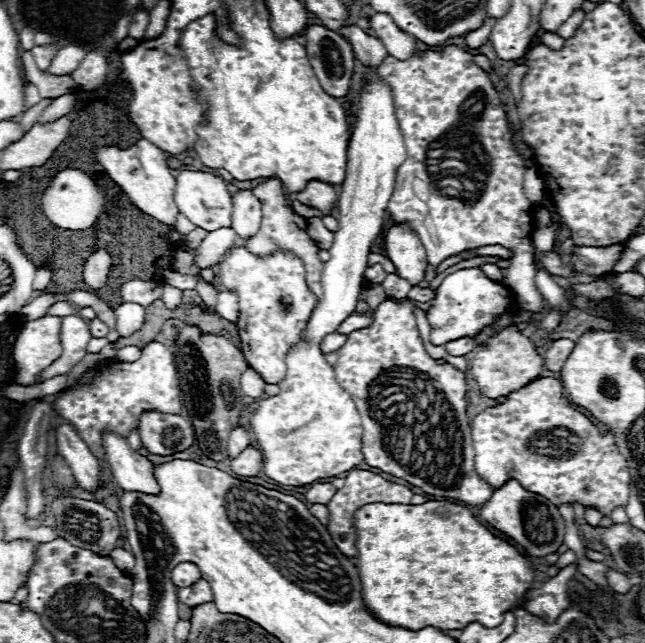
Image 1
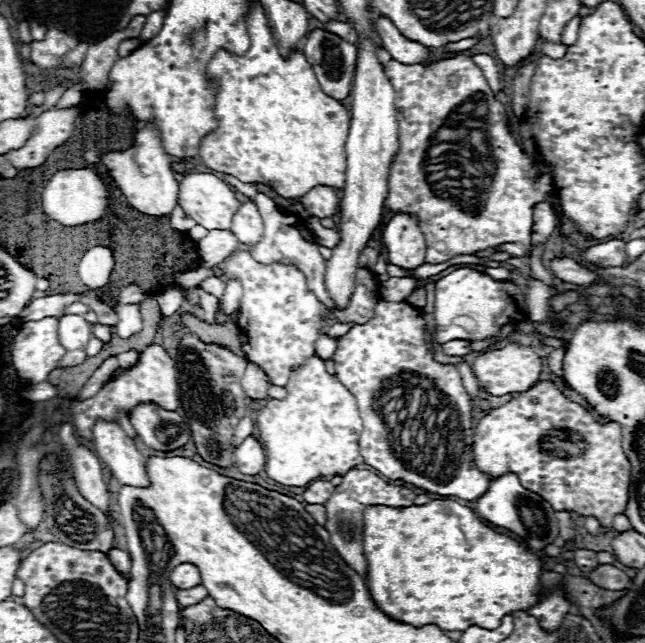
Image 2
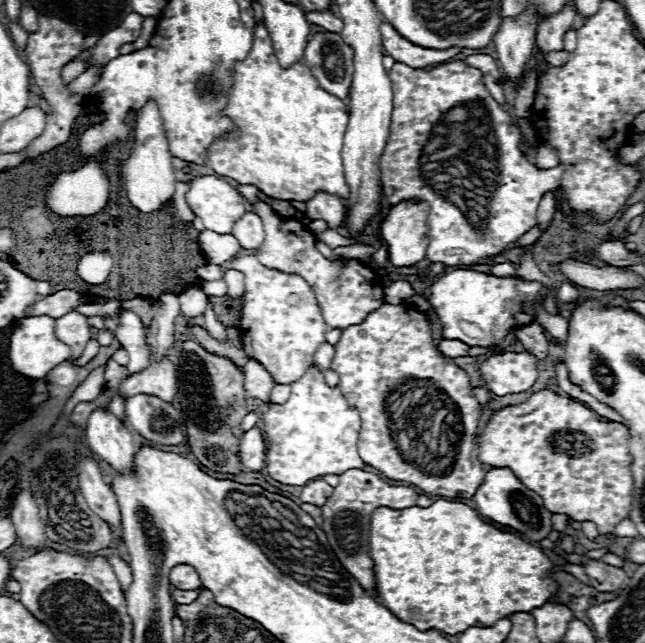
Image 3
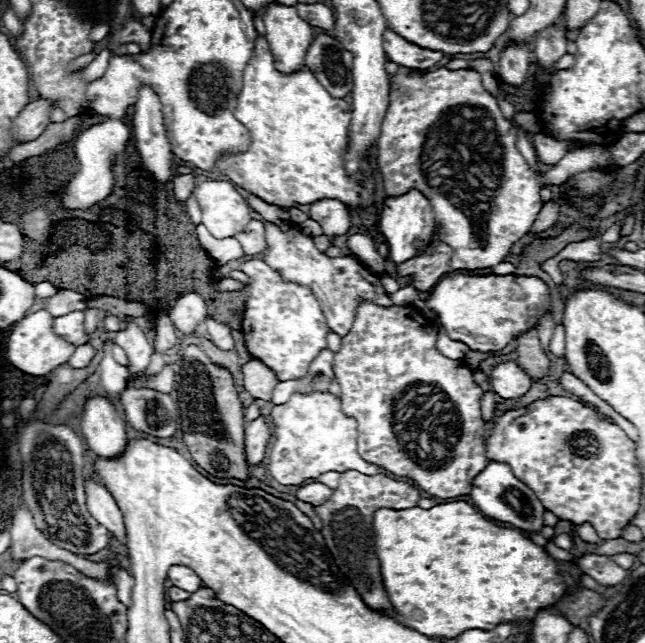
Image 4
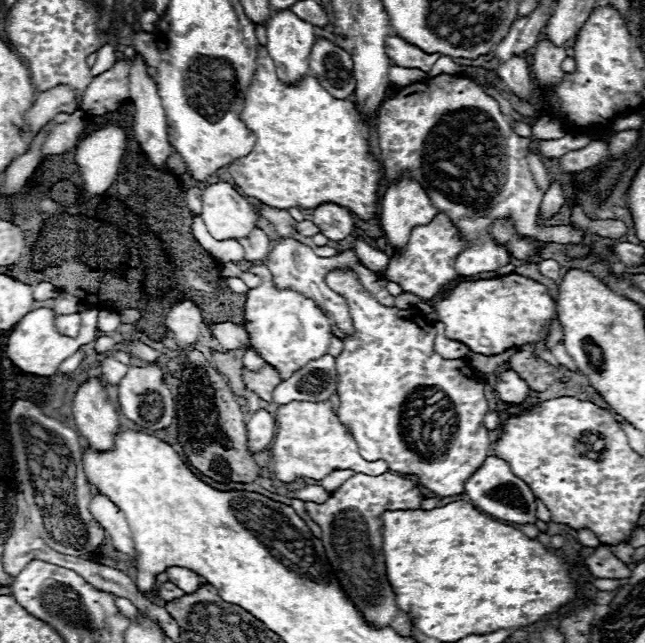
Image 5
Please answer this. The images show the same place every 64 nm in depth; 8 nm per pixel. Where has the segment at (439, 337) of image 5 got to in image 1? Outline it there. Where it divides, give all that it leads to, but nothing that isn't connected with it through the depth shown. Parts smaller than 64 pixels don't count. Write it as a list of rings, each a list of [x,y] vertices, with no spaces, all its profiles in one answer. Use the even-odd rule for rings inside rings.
[[[466,336],[466,338],[460,338],[460,340],[452,340],[446,344],[446,352],[450,356],[464,356],[468,352],[472,352],[476,348],[476,340]]]

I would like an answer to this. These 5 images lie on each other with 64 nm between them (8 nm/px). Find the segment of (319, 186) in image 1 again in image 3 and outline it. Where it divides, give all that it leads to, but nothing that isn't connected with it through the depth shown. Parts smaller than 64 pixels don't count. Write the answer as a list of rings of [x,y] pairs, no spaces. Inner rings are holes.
[[[318,192],[306,200],[306,216],[310,220],[326,220],[328,228],[338,228],[344,220],[344,204],[340,196]]]

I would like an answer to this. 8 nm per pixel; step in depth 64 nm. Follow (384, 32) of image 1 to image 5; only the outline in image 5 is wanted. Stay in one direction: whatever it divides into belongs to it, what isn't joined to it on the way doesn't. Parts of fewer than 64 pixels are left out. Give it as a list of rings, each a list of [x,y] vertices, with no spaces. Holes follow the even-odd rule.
[[[390,34],[386,40],[386,52],[392,64],[402,68],[418,68],[422,72],[430,72],[440,54],[426,54],[424,50],[404,42],[400,36]]]

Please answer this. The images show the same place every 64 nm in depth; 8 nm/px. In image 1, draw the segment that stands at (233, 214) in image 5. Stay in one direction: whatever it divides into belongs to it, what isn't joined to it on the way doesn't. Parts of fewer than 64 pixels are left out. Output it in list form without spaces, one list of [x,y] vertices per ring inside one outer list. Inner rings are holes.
[[[180,170],[176,174],[174,202],[178,210],[198,228],[204,228],[208,232],[216,228],[230,228],[230,216],[234,206],[232,206],[232,196],[228,192],[228,184],[220,176],[214,176],[210,172],[200,172],[200,170]]]

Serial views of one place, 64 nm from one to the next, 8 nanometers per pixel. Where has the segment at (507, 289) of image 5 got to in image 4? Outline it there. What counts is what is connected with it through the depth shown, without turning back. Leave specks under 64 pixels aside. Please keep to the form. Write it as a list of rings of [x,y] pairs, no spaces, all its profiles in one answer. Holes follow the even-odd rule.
[[[454,272],[444,276],[426,298],[428,308],[440,316],[444,332],[452,340],[464,342],[470,350],[498,352],[512,338],[534,328],[550,308],[548,286],[534,276],[478,276]]]

